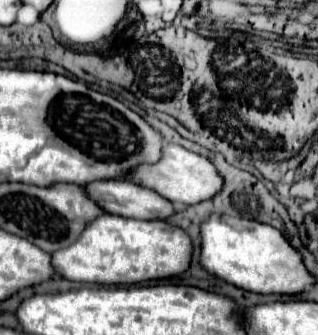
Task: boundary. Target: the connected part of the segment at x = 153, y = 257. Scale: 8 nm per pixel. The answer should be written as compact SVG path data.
M104 214L96 218L86 226L80 240L52 254L52 264L62 278L72 282L88 282L88 284L104 284L104 286L138 284L138 282L178 276L188 270L190 260L192 260L192 240L188 232L182 232L182 228L174 228L164 220L134 220L134 218L114 216L114 214Z

